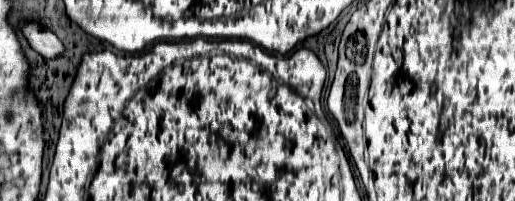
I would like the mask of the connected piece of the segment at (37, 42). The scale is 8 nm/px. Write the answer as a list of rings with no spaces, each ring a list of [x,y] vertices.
[[[25,22],[21,26],[21,34],[27,38],[29,46],[43,58],[57,58],[63,52],[63,44],[59,42],[59,38],[37,22]]]

